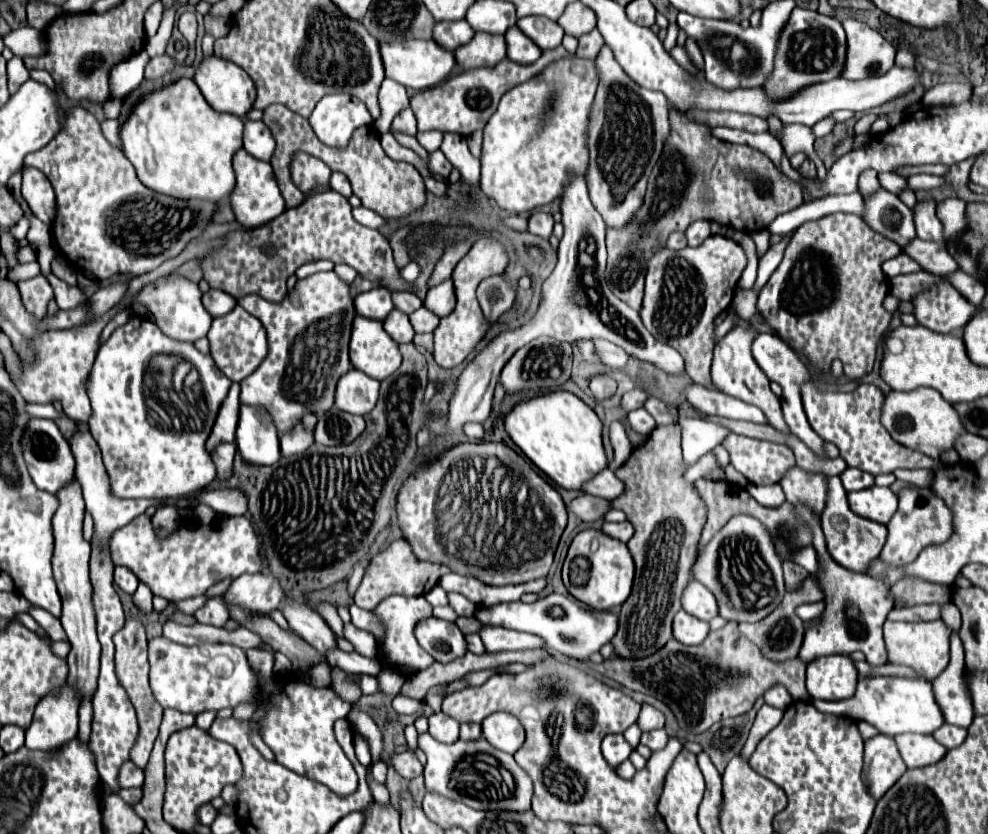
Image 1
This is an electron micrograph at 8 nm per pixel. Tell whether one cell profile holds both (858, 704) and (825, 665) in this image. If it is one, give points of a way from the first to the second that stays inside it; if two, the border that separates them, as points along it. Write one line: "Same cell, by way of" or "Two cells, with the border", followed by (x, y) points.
Two cells, with the border (811, 699), (838, 701), (852, 698), (852, 696), (855, 694), (859, 677)

